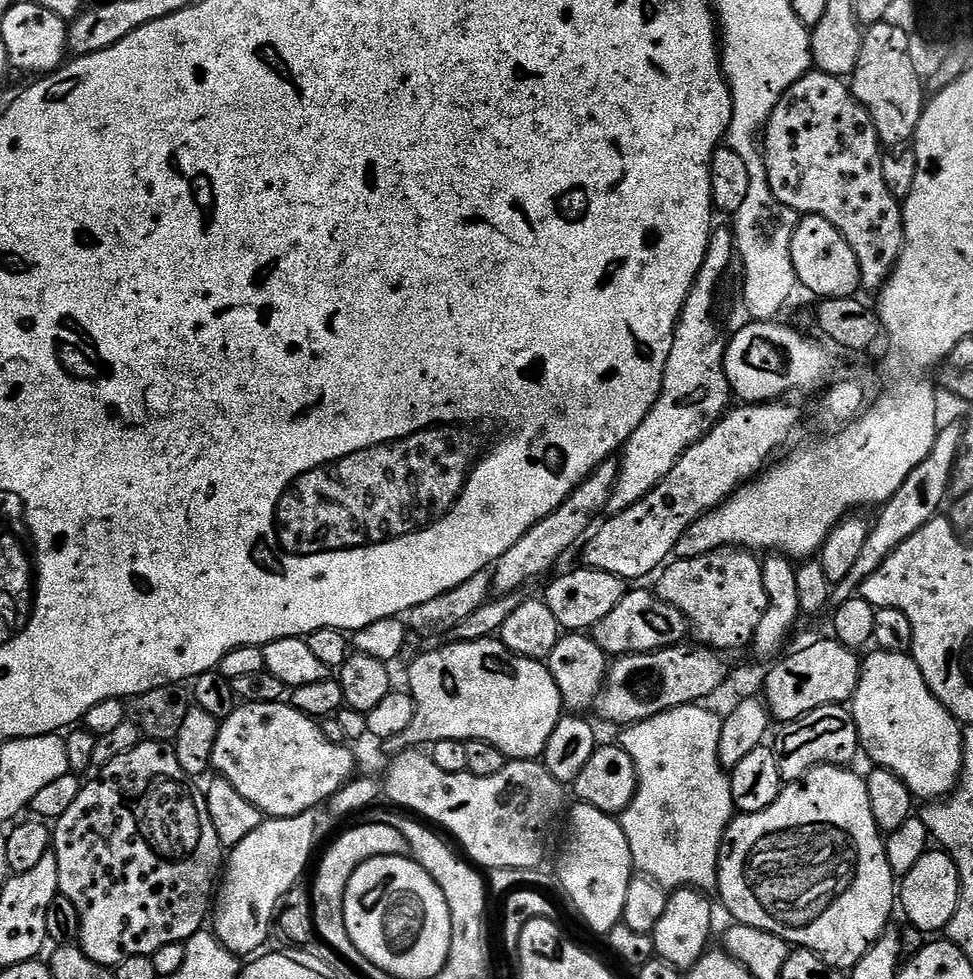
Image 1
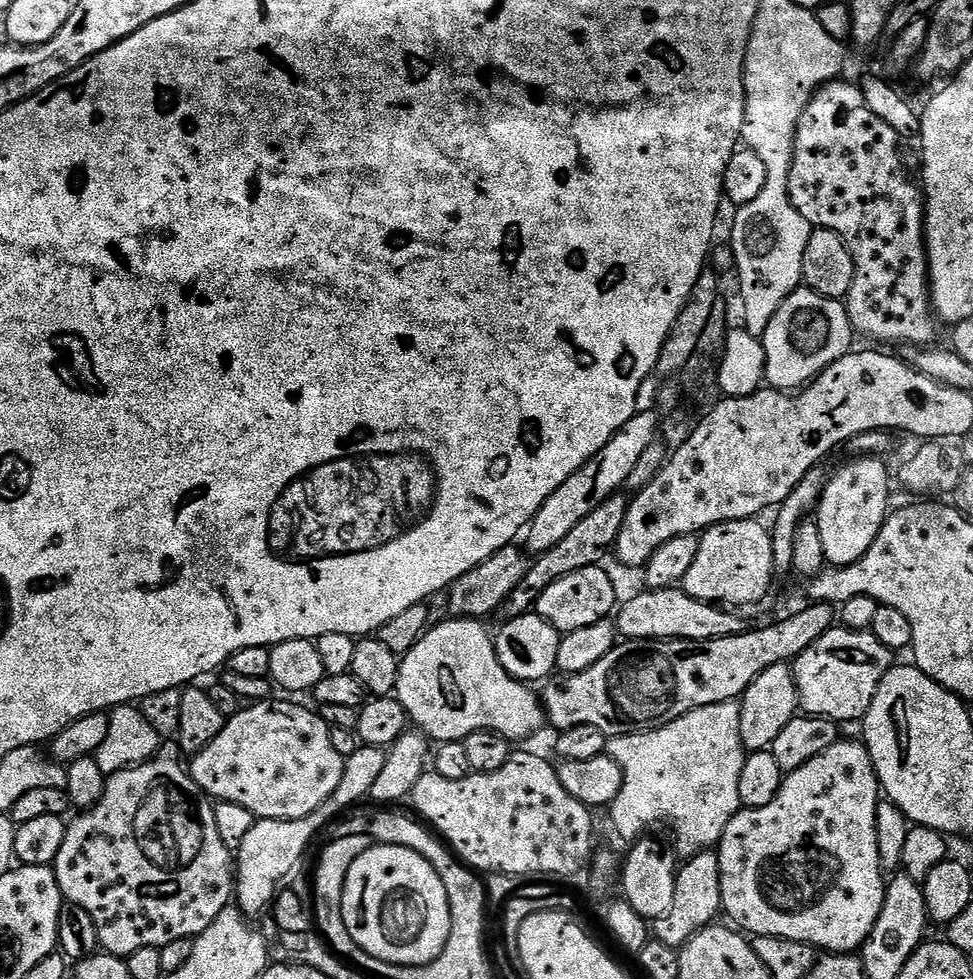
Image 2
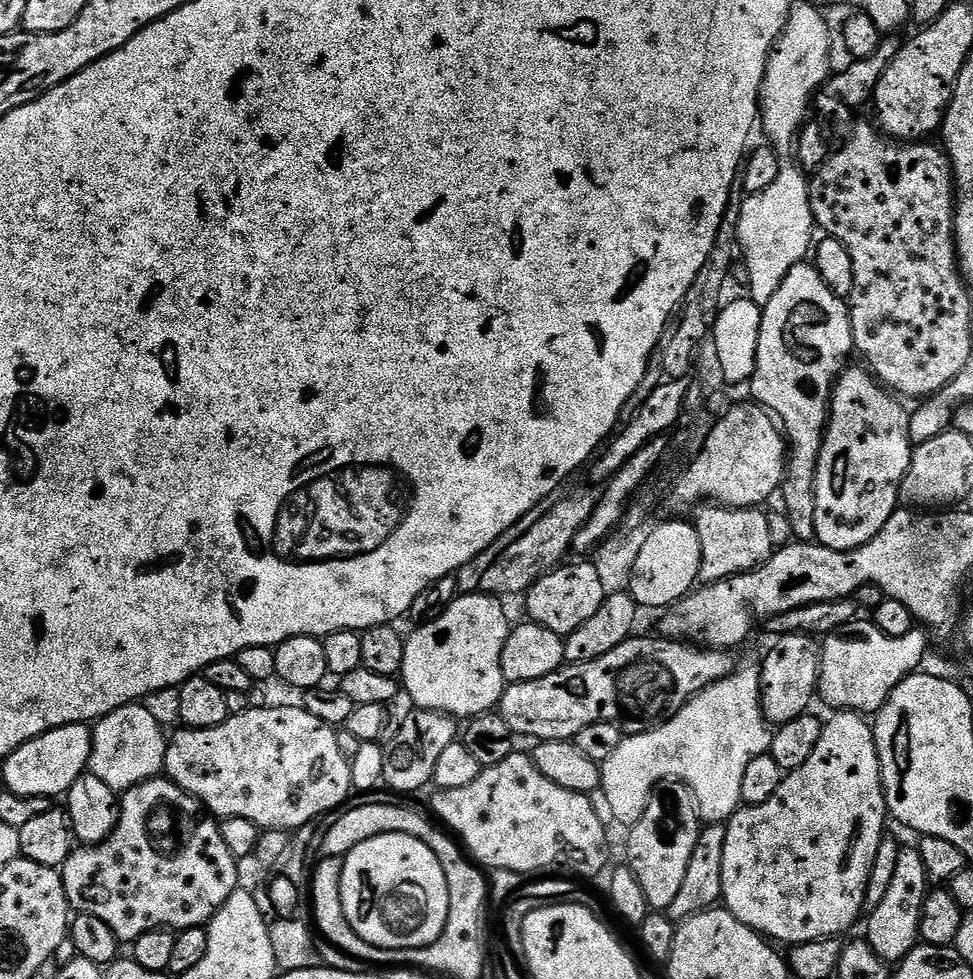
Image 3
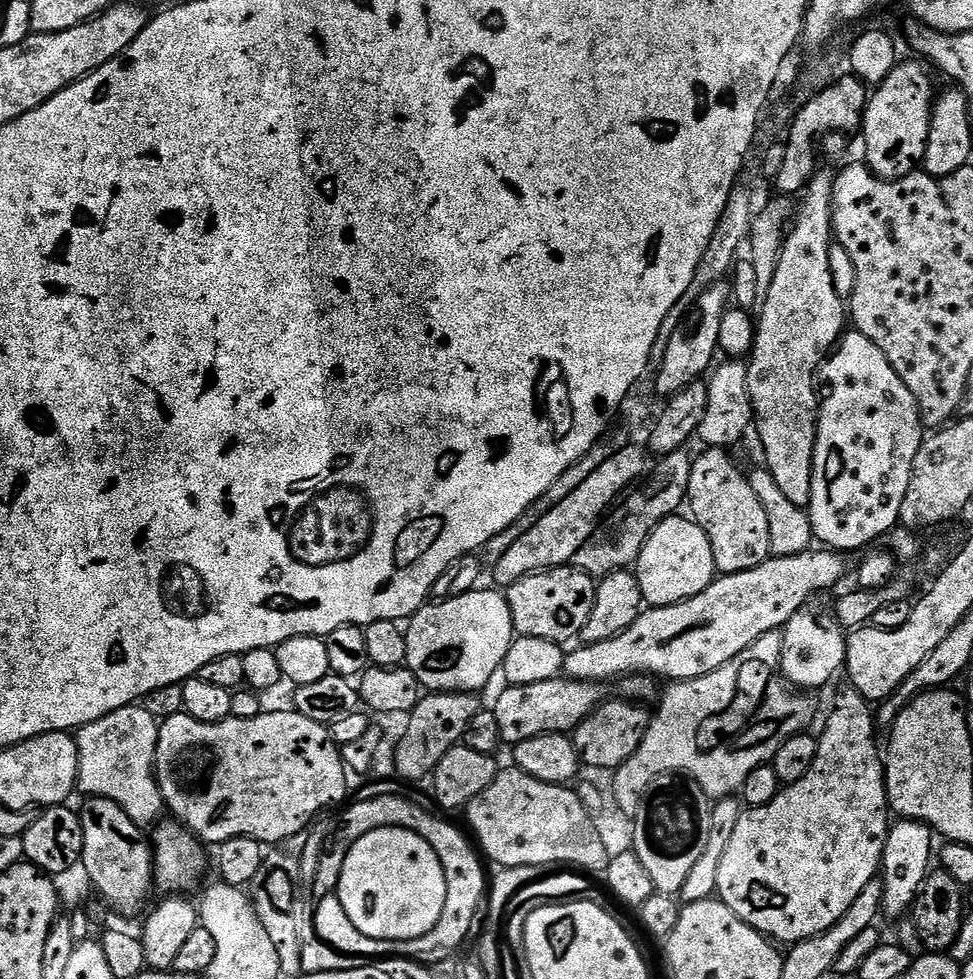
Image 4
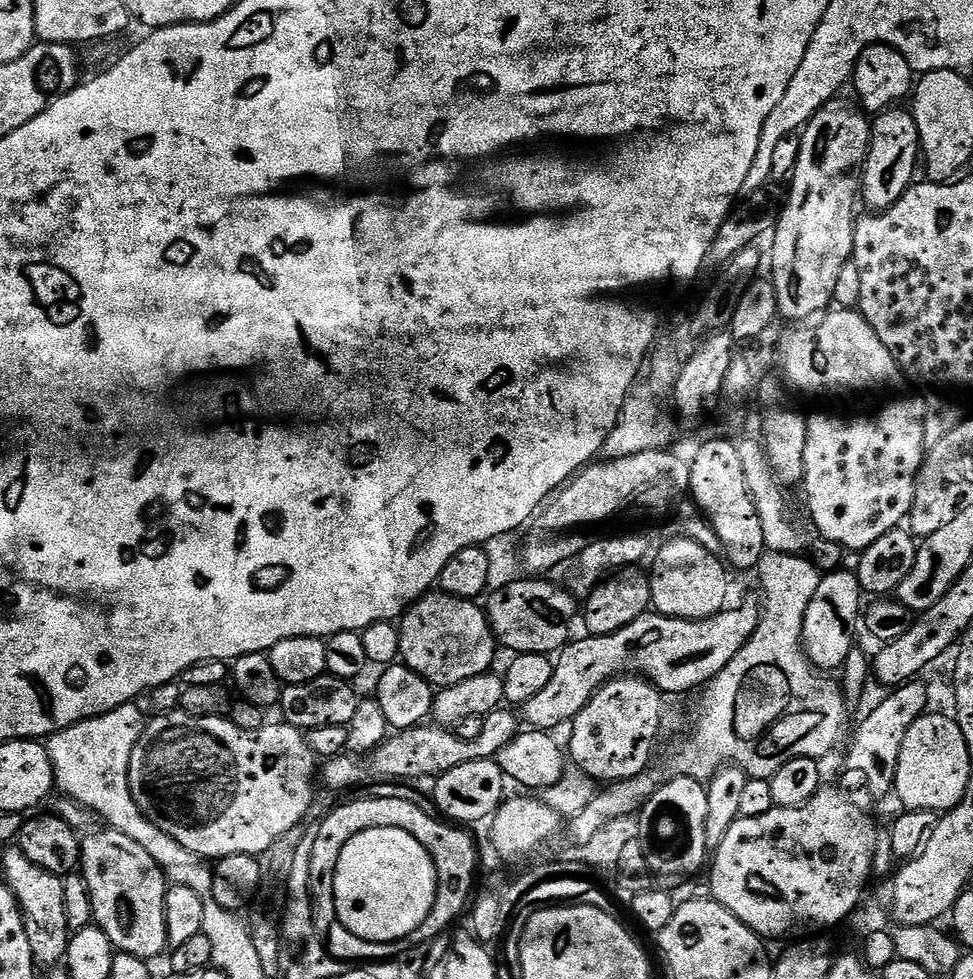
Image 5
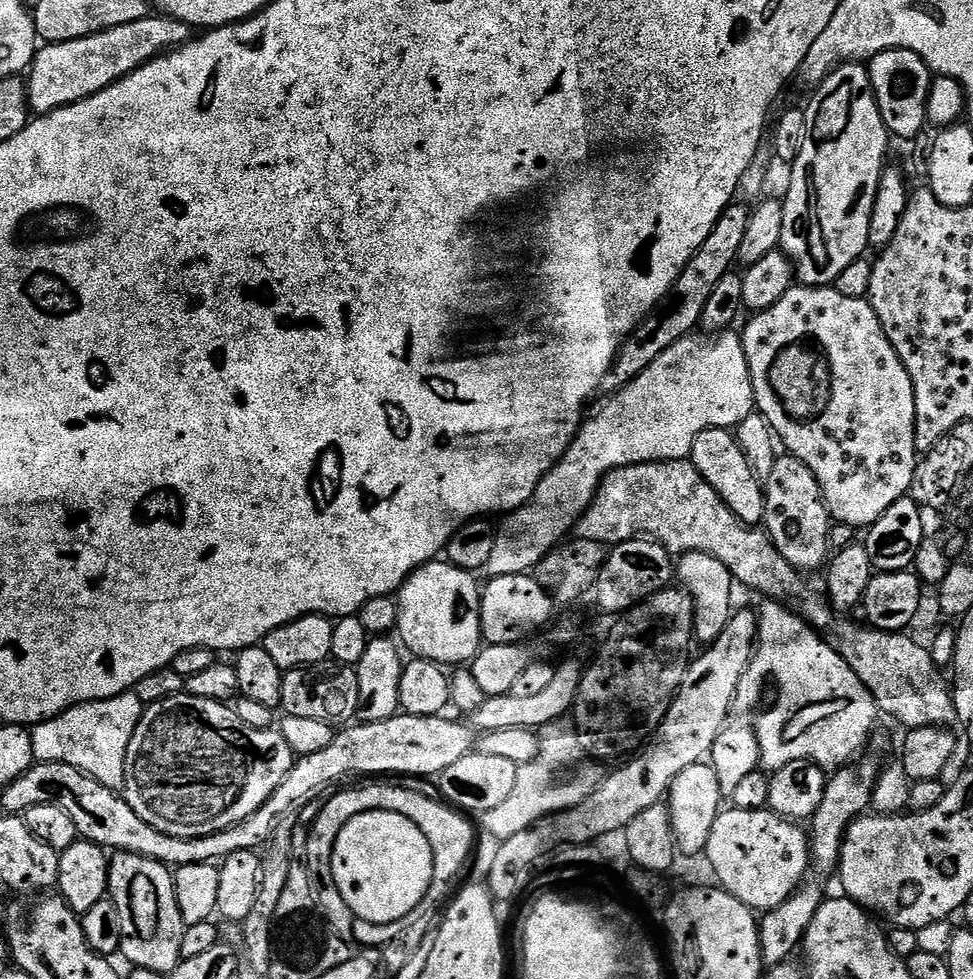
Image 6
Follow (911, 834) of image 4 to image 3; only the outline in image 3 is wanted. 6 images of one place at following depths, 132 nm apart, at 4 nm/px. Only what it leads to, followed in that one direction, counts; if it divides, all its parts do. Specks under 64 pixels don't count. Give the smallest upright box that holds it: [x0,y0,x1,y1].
[867,847,930,962]

